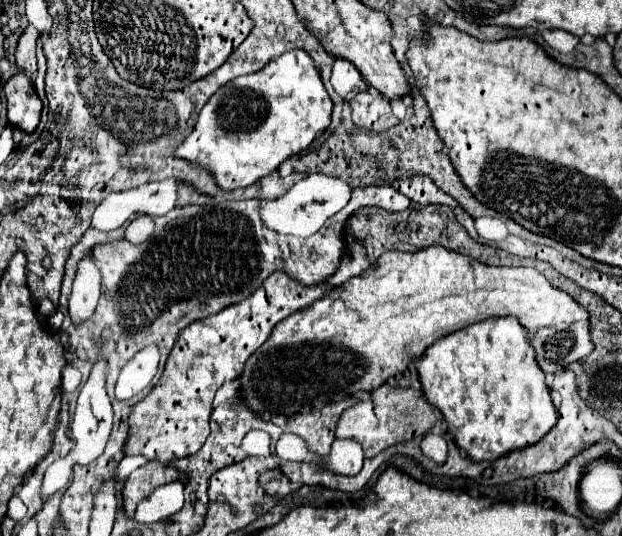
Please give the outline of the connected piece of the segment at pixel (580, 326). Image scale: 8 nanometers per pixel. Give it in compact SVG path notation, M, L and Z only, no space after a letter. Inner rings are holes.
M431 245L427 249L421 249L421 251L415 251L415 253L401 253L401 251L391 251L391 253L383 253L373 265L369 265L367 271L363 271L361 275L357 277L351 277L347 283L331 289L323 299L319 299L317 303L301 309L301 311L295 311L293 315L289 315L287 319L283 319L281 323L275 325L271 337L249 357L249 361L245 363L245 373L239 377L241 379L241 389L243 389L243 403L247 403L251 409L255 409L255 413L259 415L267 415L267 419L271 415L285 415L285 417L293 417L297 415L301 409L319 409L321 405L327 405L333 401L335 395L353 395L357 391L373 391L377 387L381 387L383 383L387 383L389 377L395 377L397 373L403 373L411 361L419 359L425 349L429 349L437 339L457 331L457 329L463 329L467 325L473 325L481 319L489 319L489 317L517 317L519 323L525 327L527 331L527 337L531 339L531 345L535 349L535 359L539 363L539 367L545 371L545 373L559 373L563 371L569 363L585 357L591 349L593 349L593 343L589 339L589 315L587 315L587 309L579 307L567 293L551 287L551 283L539 273L535 271L533 267L489 267L489 265L483 265L479 263L477 259L473 257L467 257L467 255L461 255L461 253L455 253L455 251L449 251L445 247L439 247L439 245Z

